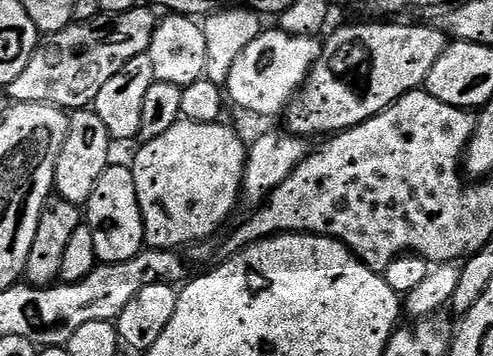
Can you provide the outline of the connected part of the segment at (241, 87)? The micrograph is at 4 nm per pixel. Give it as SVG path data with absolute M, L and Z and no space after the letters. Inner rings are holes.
M279 27L261 31L238 55L234 67L230 67L230 75L226 82L226 97L240 109L248 113L257 113L260 117L272 117L283 114L293 97L304 85L312 64L320 58L322 45L316 37L295 37L282 32Z

